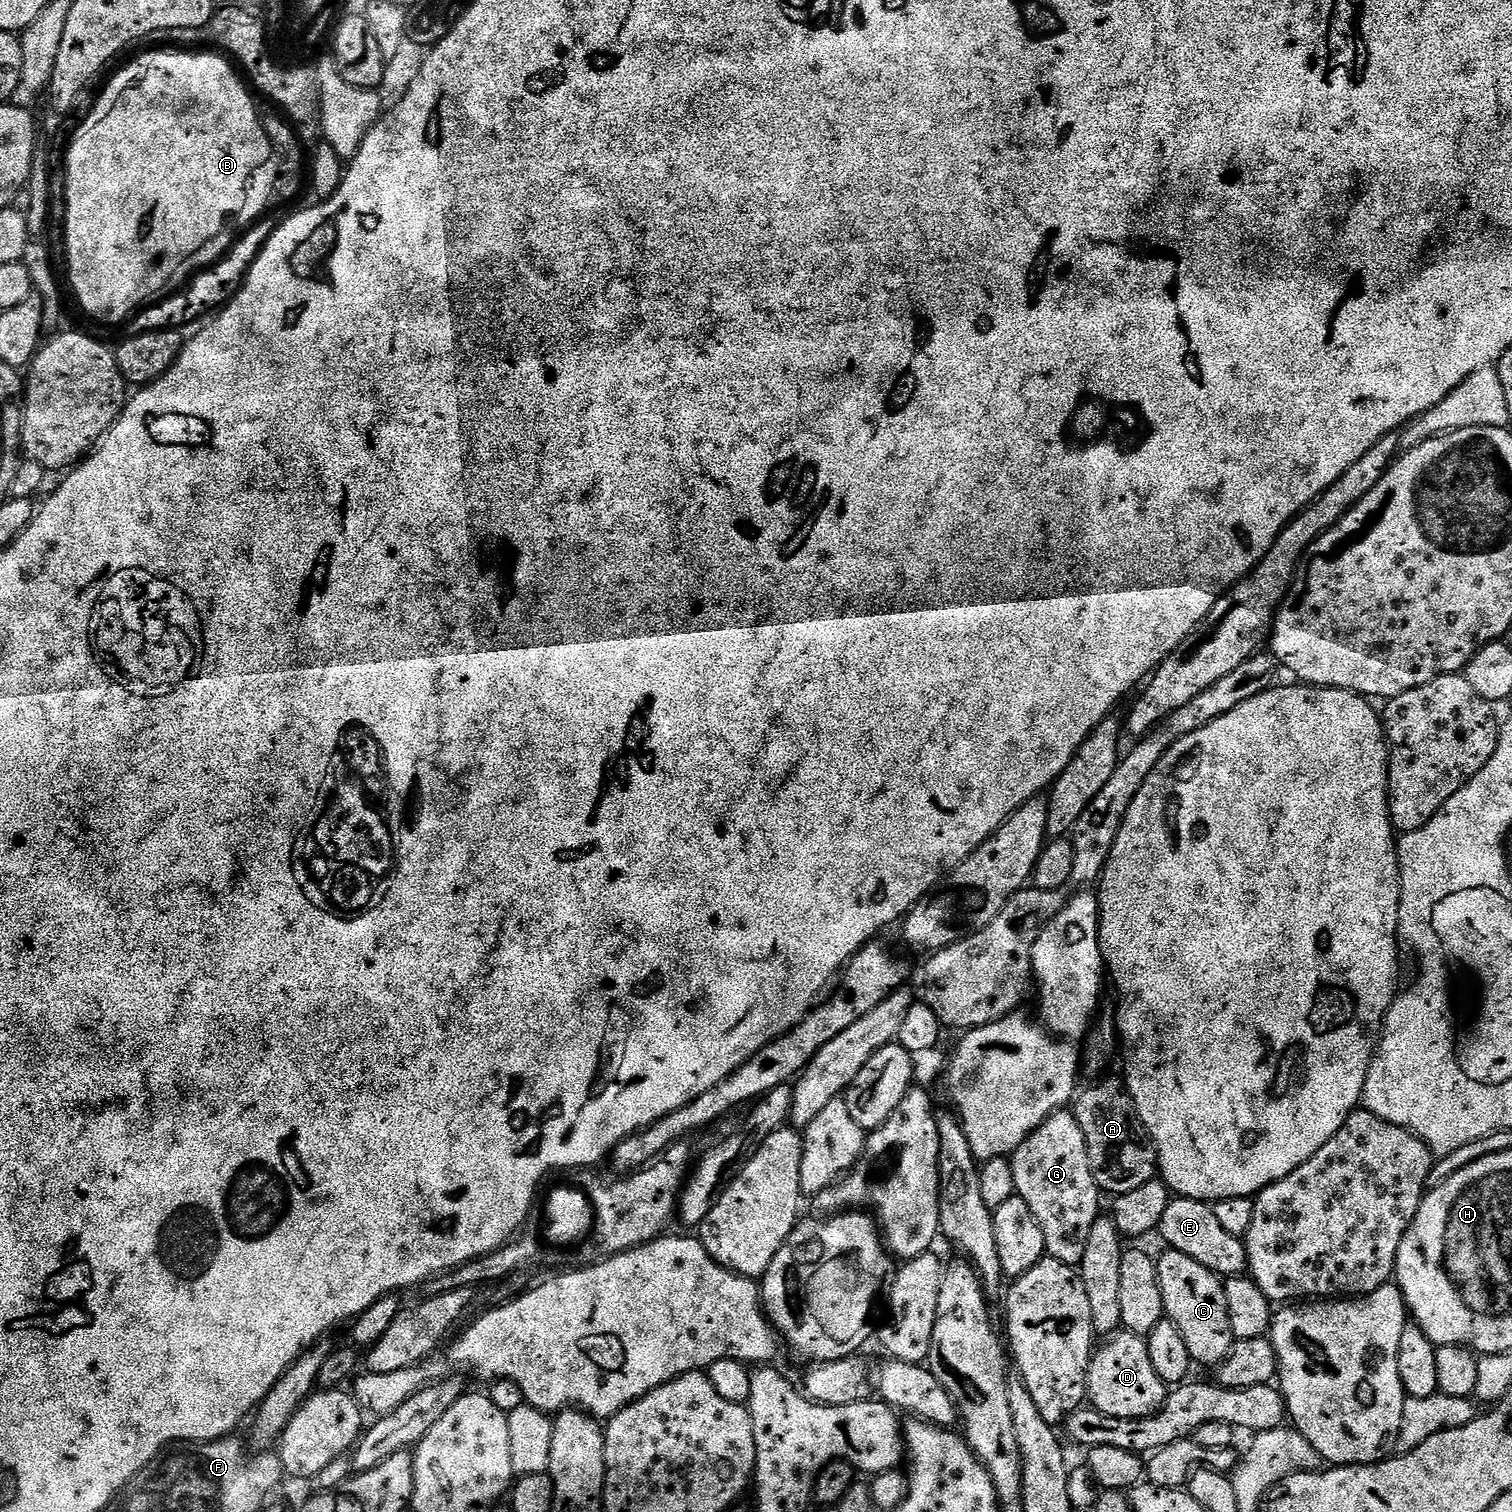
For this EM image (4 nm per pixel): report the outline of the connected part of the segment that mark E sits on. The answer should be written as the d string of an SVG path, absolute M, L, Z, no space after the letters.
M1169 1199L1166 1214L1162 1214L1162 1222L1158 1236L1168 1243L1173 1252L1186 1254L1186 1258L1194 1258L1198 1266L1206 1266L1216 1276L1231 1278L1243 1276L1248 1272L1248 1251L1241 1237L1229 1234L1214 1218L1212 1204L1203 1200Z

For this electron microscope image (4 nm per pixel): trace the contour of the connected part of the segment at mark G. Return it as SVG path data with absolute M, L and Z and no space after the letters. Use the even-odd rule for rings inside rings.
M1072 1110L1055 1112L1010 1157L1014 1170L1016 1195L1030 1206L1038 1226L1042 1226L1042 1238L1046 1238L1046 1253L1051 1259L1078 1266L1082 1254L1086 1254L1086 1242L1090 1230L1102 1214L1102 1193L1094 1182L1090 1170L1090 1154L1086 1150L1086 1138L1082 1126L1078 1126Z

